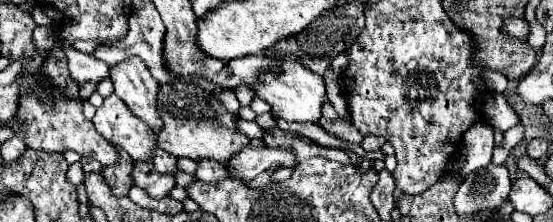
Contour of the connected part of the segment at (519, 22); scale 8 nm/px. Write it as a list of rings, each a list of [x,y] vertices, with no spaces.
[[[506,17],[504,25],[502,25],[502,31],[506,35],[512,35],[512,37],[520,39],[520,41],[526,41],[528,35],[530,35],[530,23],[524,17]]]

